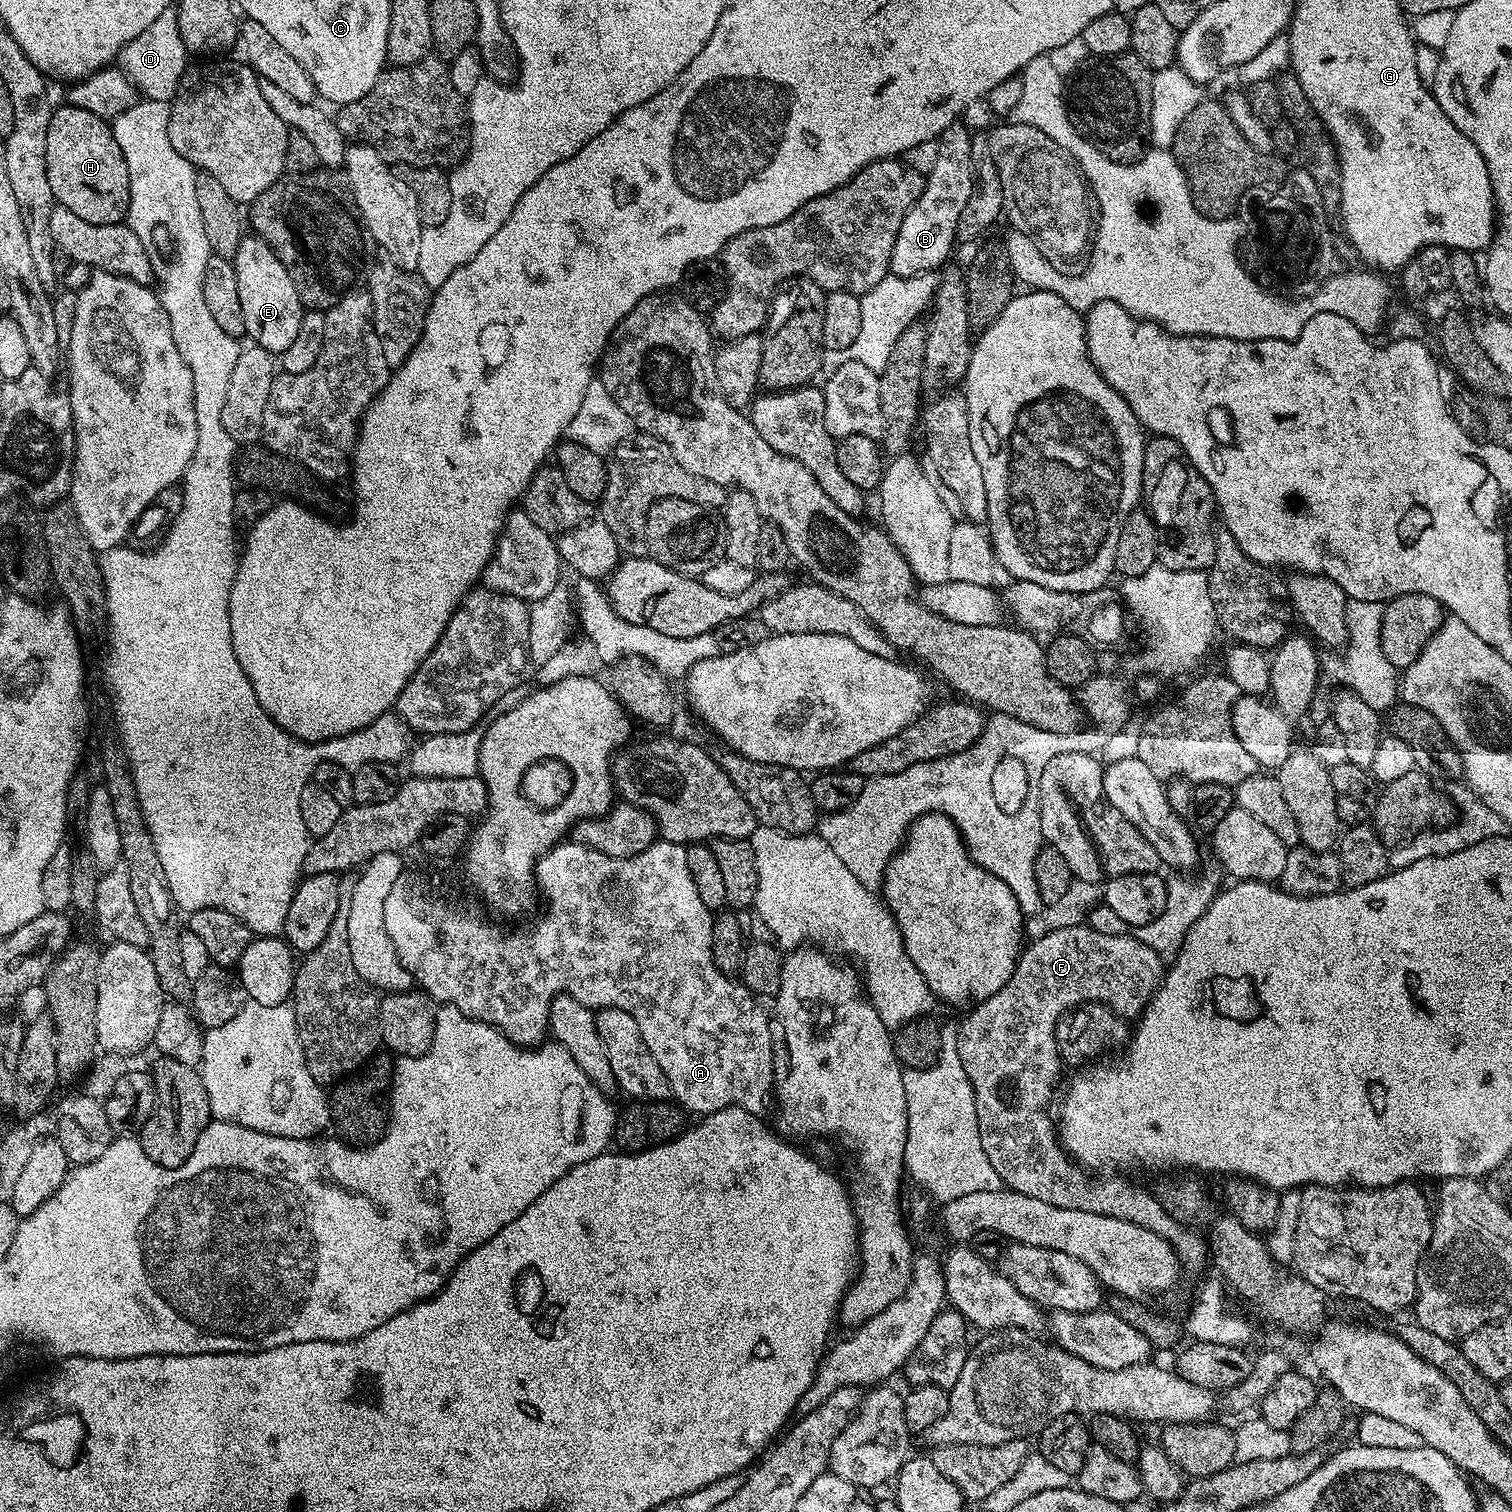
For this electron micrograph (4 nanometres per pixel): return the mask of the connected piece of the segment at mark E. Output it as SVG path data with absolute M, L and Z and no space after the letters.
M255 234L245 235L240 241L232 265L238 274L238 299L242 302L245 333L249 337L252 335L253 345L264 348L268 353L284 352L286 346L294 342L306 311L286 266L282 266L267 242Z

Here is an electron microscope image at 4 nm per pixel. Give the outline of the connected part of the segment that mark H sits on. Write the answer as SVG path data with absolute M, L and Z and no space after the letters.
M65 103L57 107L50 118L50 130L46 130L46 178L50 178L50 190L53 201L59 207L71 210L73 214L78 214L78 218L86 218L86 222L95 224L122 224L128 219L128 207L130 206L130 174L126 170L126 158L122 158L122 150L112 133L111 123L103 120L88 110L78 109L74 105Z

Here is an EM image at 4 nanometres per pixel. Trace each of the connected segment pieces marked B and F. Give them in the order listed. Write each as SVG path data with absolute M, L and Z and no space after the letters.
M957 122L951 124L936 140L938 159L934 170L926 174L922 194L912 203L896 232L890 269L892 274L918 276L923 272L943 269L949 263L947 260L952 252L952 244L957 243L958 218L962 218L962 210L966 202L970 202L974 183L972 138L970 129L964 123Z
M1087 923L1075 924L1074 926L1066 926L1062 930L1054 930L1050 934L1046 934L1038 940L1033 940L1021 951L1020 958L1016 962L1016 969L1010 978L1010 982L1006 986L1002 986L1002 990L998 990L998 994L994 994L990 998L979 1001L971 1009L972 1013L965 1018L960 1024L960 1033L956 1036L956 1045L954 1051L959 1056L964 1073L968 1076L968 1081L972 1083L972 1089L976 1095L976 1113L978 1114L978 1130L982 1138L982 1150L986 1150L986 1158L990 1158L990 1166L998 1174L1000 1184L1005 1189L1017 1192L1018 1194L1026 1194L1030 1198L1038 1198L1041 1202L1050 1202L1050 1206L1062 1206L1070 1210L1086 1210L1094 1214L1102 1214L1103 1216L1113 1216L1114 1218L1122 1218L1126 1222L1134 1222L1138 1226L1142 1226L1151 1232L1157 1232L1164 1240L1167 1240L1169 1246L1176 1251L1176 1257L1181 1262L1185 1269L1200 1268L1210 1256L1210 1248L1206 1243L1203 1235L1199 1236L1191 1227L1185 1226L1183 1223L1175 1221L1174 1218L1168 1216L1164 1208L1160 1205L1156 1196L1151 1191L1139 1188L1136 1184L1131 1184L1128 1180L1123 1180L1123 1175L1120 1174L1104 1174L1101 1180L1091 1180L1089 1173L1085 1171L1081 1165L1077 1164L1067 1152L1064 1151L1064 1145L1058 1139L1058 1128L1048 1117L1048 1112L1044 1107L1048 1104L1048 1099L1051 1098L1051 1088L1055 1086L1056 1079L1060 1076L1060 1068L1062 1069L1062 1061L1060 1051L1056 1045L1056 1023L1060 1021L1060 1017L1065 1012L1071 1012L1073 1008L1079 1008L1081 1004L1105 1004L1108 1008L1112 1008L1117 1015L1124 1018L1128 1022L1135 1021L1140 1013L1144 1011L1144 1007L1152 1001L1152 996L1155 995L1156 989L1159 988L1161 979L1166 971L1165 961L1160 959L1160 956L1151 949L1150 946L1144 945L1140 940L1137 940L1135 935L1127 934L1119 936L1118 934L1106 934L1099 927L1088 928Z

